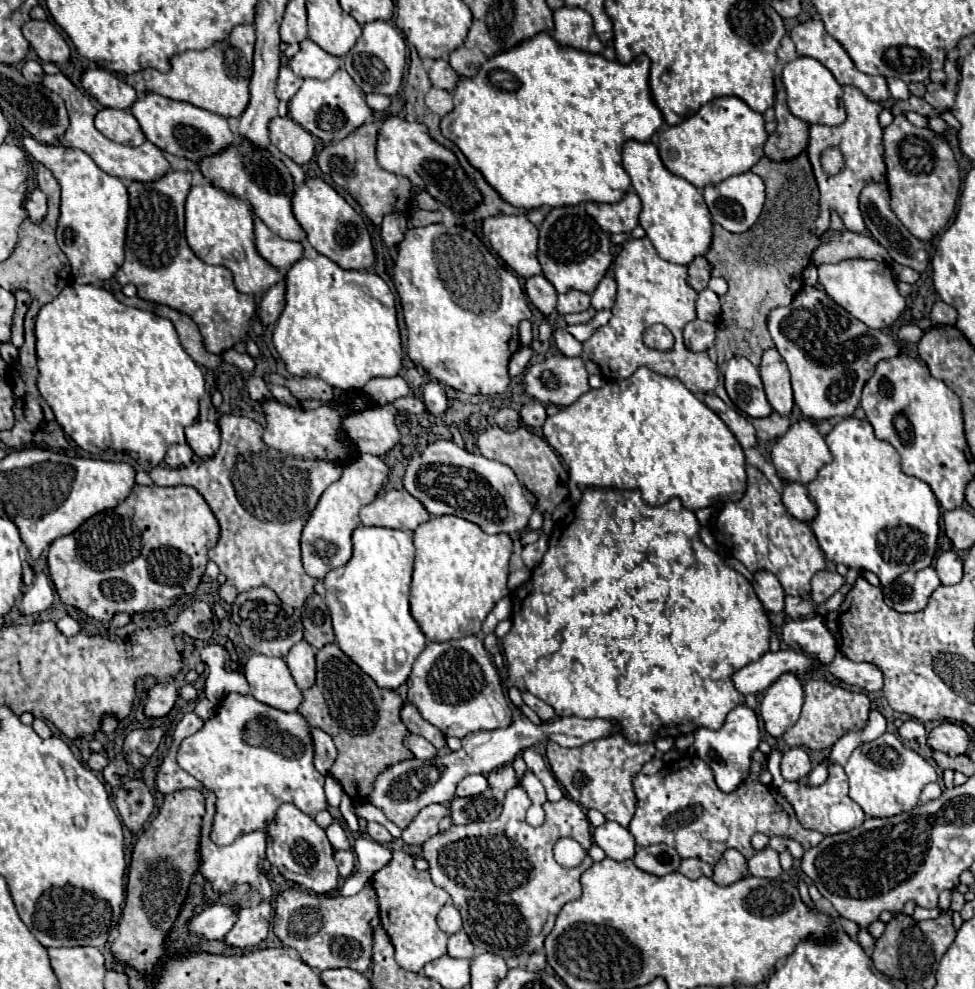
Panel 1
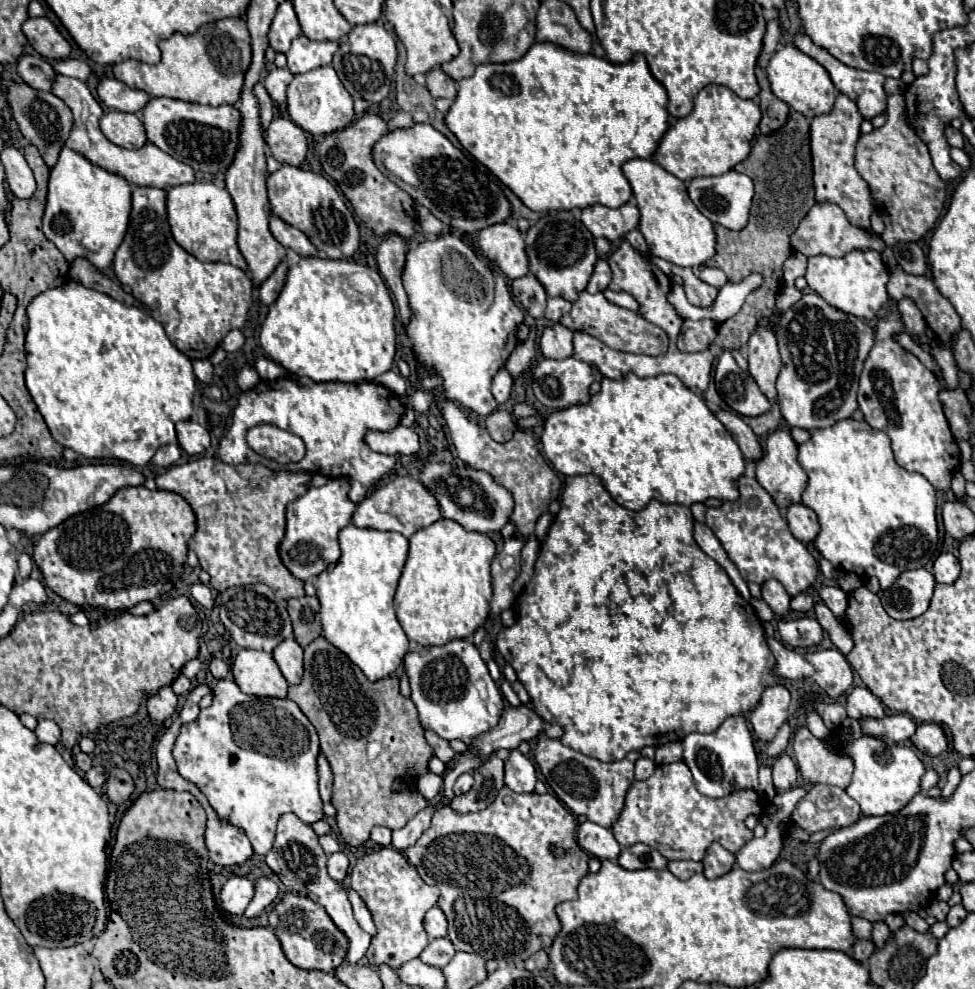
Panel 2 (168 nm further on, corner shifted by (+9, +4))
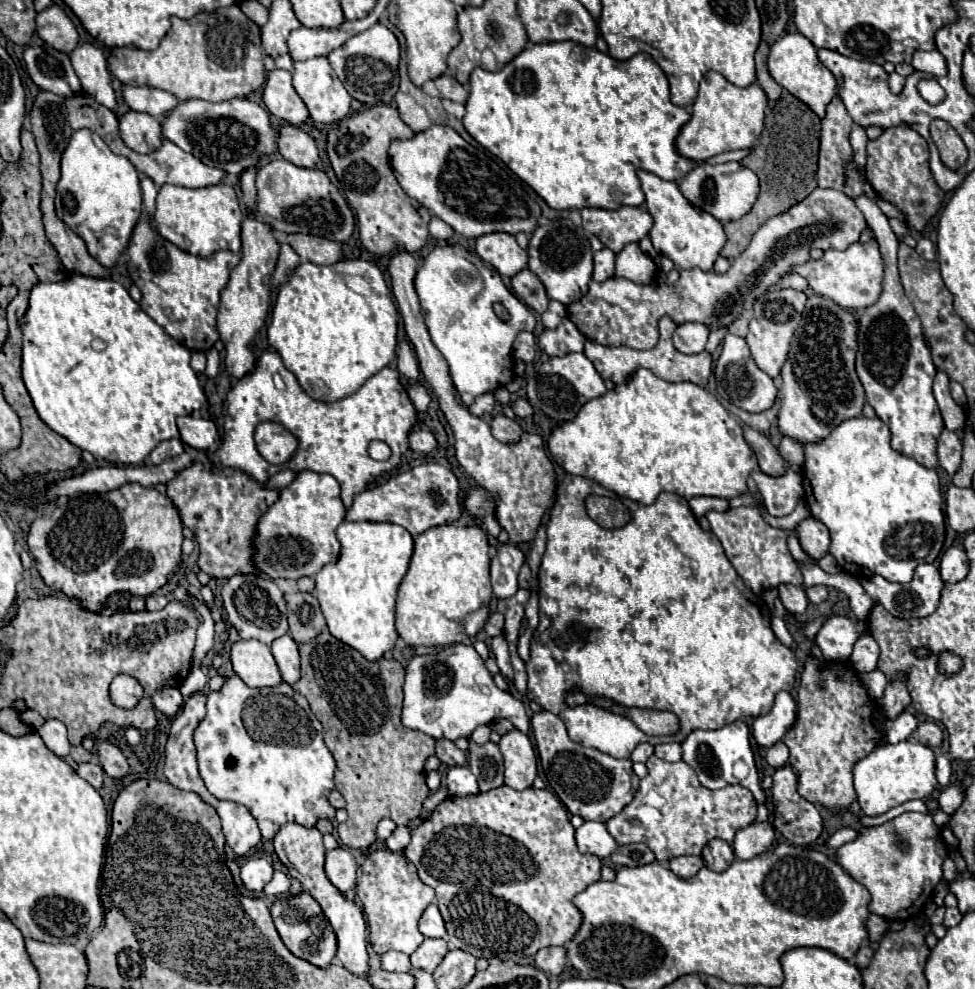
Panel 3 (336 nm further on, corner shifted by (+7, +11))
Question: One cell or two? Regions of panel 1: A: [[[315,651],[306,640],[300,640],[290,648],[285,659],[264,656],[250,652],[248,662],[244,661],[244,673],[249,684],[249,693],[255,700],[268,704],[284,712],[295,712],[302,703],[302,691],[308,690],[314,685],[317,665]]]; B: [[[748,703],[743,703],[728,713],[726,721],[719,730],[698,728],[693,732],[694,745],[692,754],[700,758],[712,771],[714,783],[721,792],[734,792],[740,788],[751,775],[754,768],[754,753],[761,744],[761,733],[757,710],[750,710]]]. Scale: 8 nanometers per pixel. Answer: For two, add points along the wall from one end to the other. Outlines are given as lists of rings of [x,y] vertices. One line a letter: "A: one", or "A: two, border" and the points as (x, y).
A: two, border (285, 659), (285, 664), (295, 681), (295, 685), (301, 691)
B: one

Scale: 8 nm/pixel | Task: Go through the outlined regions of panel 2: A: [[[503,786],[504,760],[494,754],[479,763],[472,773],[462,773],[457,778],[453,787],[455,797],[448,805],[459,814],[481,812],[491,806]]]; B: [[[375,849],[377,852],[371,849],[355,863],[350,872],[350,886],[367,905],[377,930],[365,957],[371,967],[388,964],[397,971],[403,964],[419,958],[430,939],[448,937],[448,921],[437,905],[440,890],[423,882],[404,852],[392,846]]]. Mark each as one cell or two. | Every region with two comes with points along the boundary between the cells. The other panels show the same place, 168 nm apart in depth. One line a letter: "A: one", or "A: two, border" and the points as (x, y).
A: two, border (472, 773), (472, 786), (465, 793), (455, 797)
B: two, border (436, 905), (433, 905), (424, 914), (423, 918), (424, 931), (430, 938)

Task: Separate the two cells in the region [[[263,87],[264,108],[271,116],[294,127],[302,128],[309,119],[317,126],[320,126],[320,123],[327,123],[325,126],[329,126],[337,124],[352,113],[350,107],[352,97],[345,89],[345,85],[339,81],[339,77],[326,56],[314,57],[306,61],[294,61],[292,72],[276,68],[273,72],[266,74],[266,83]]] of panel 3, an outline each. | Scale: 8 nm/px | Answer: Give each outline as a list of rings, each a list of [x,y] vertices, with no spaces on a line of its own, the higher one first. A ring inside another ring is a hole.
[[[326,56],[314,57],[306,61],[294,61],[292,70],[292,82],[295,91],[303,99],[309,110],[310,119],[320,126],[320,123],[327,123],[325,126],[337,124],[343,118],[347,118],[352,109],[350,107],[352,97],[339,81],[339,77],[329,64]]]
[[[276,68],[266,74],[263,87],[263,106],[271,116],[299,128],[310,119],[307,105],[293,87],[292,72]]]

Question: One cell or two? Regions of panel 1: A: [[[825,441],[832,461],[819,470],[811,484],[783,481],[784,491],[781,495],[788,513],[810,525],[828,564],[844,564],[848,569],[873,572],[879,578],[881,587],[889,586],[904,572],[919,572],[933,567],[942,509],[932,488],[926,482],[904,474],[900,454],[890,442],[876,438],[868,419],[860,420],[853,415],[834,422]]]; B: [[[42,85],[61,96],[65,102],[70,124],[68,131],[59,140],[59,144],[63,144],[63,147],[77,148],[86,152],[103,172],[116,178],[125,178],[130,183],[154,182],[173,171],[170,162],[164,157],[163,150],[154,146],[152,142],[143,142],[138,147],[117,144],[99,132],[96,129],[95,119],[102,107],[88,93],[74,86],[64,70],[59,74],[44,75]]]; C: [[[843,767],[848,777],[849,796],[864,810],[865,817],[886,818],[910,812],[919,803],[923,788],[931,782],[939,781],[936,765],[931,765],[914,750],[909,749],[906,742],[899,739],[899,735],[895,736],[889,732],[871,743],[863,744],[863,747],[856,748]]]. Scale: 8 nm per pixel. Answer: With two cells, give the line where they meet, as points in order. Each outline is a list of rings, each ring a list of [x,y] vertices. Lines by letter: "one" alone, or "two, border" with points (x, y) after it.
A: two, border (806, 485), (807, 494), (816, 506), (816, 514), (809, 522), (810, 524)
B: one
C: one

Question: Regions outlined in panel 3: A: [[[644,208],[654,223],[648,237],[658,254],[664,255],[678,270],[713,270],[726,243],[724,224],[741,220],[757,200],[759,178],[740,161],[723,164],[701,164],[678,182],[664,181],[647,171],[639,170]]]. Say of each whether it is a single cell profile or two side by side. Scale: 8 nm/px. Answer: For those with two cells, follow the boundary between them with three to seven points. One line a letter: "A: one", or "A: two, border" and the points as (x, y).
A: two, border (678, 182), (677, 186), (680, 192), (692, 204), (712, 214), (723, 224)

